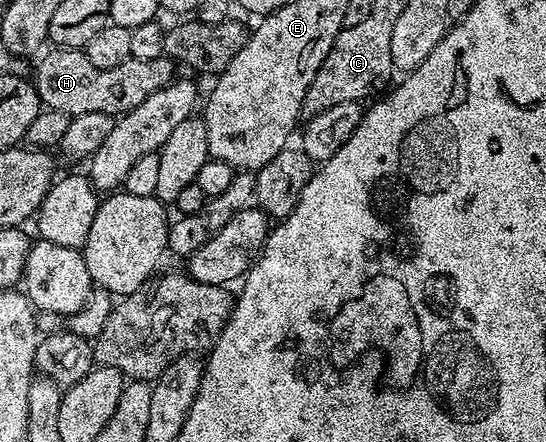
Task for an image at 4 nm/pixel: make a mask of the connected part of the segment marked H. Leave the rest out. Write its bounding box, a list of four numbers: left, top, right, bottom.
[36,47,174,118]

